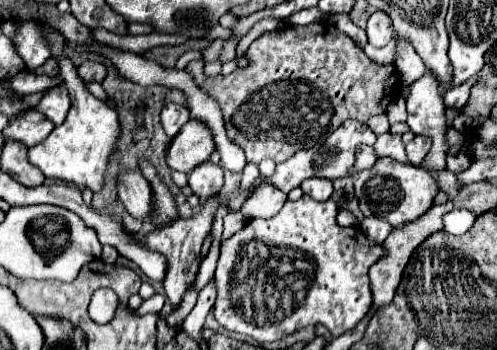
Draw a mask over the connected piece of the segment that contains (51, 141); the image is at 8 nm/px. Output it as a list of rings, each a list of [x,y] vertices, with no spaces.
[[[36,21],[36,23],[42,29],[42,35],[52,49],[52,57],[60,63],[62,85],[70,93],[72,109],[62,125],[54,127],[54,131],[40,145],[36,145],[28,151],[28,159],[36,167],[40,167],[40,171],[46,177],[62,179],[62,181],[80,185],[81,188],[92,189],[96,193],[104,187],[104,175],[106,175],[106,169],[110,163],[110,155],[116,153],[118,145],[120,145],[122,129],[120,129],[118,113],[88,91],[86,83],[78,75],[78,67],[66,53],[66,39],[62,37],[62,33],[56,31],[54,27],[50,27],[48,23],[40,23],[40,21]]]

